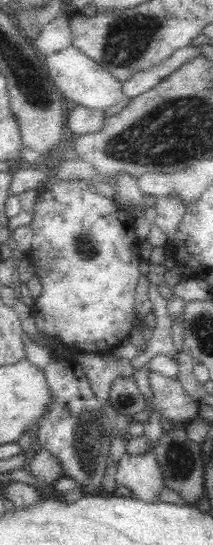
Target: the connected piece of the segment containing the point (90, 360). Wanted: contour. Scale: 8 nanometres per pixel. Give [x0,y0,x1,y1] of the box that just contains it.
[74,351,137,403]

